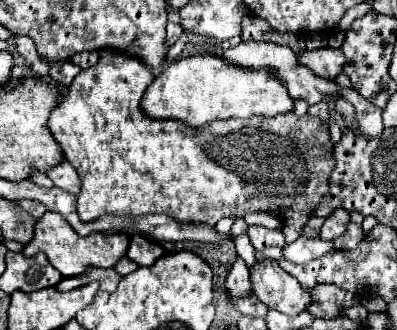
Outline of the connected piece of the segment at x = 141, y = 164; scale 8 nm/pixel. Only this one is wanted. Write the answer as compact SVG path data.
M105 49L99 63L91 69L83 69L73 79L69 93L61 99L57 109L53 109L49 129L83 183L77 199L81 221L89 223L103 215L137 217L165 213L179 223L215 225L217 221L211 221L209 213L227 213L225 217L243 219L251 211L265 211L277 213L275 217L285 223L283 235L287 243L293 243L311 219L317 201L321 201L325 189L329 189L329 173L335 165L329 125L319 117L297 117L295 113L249 117L247 121L227 119L197 129L183 125L183 121L149 119L139 103L151 81L153 75L145 63Z

